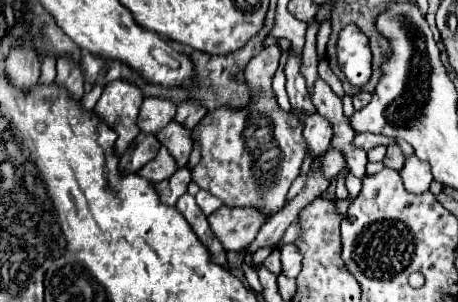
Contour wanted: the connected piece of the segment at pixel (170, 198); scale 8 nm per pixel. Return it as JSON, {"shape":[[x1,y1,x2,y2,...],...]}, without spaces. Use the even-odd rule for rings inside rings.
{"shape":[[179,168,171,178,155,184,155,192,161,196,163,204,175,206,175,202,187,192,187,184,191,182,191,172,187,168]]}

